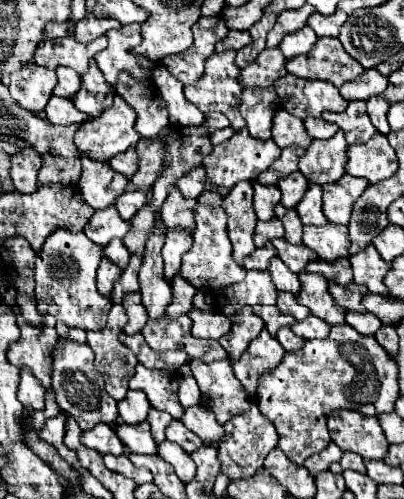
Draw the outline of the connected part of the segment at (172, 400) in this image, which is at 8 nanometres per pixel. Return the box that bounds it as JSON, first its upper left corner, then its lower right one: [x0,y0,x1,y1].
[130,365,184,419]

